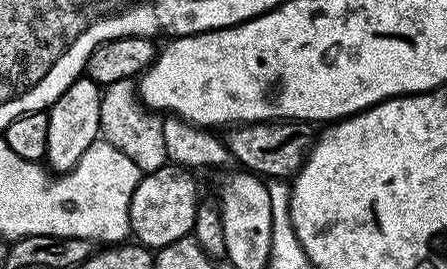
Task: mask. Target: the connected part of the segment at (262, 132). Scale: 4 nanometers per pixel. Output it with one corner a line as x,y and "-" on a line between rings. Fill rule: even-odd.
248,121
228,128
225,134
225,144
232,158
240,161
246,172
258,175
263,179
291,179
307,164
307,156
317,140
317,129
309,121

